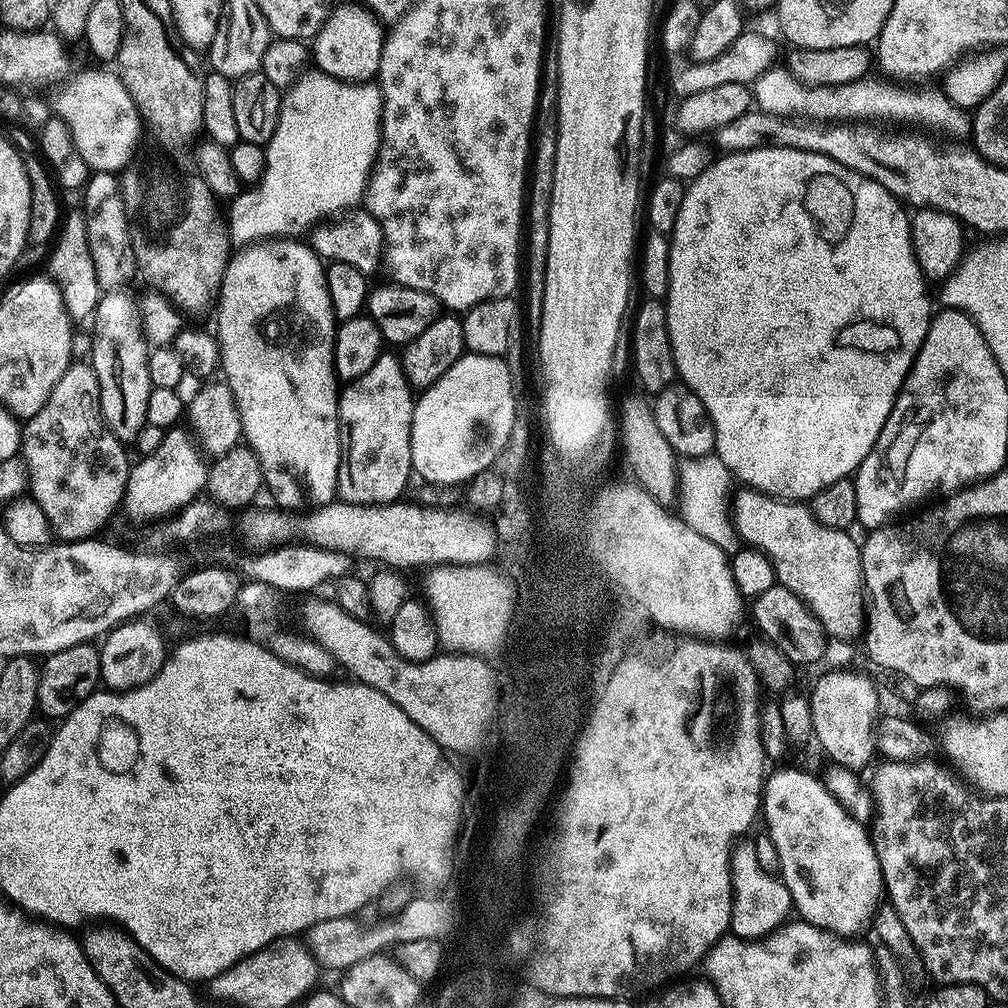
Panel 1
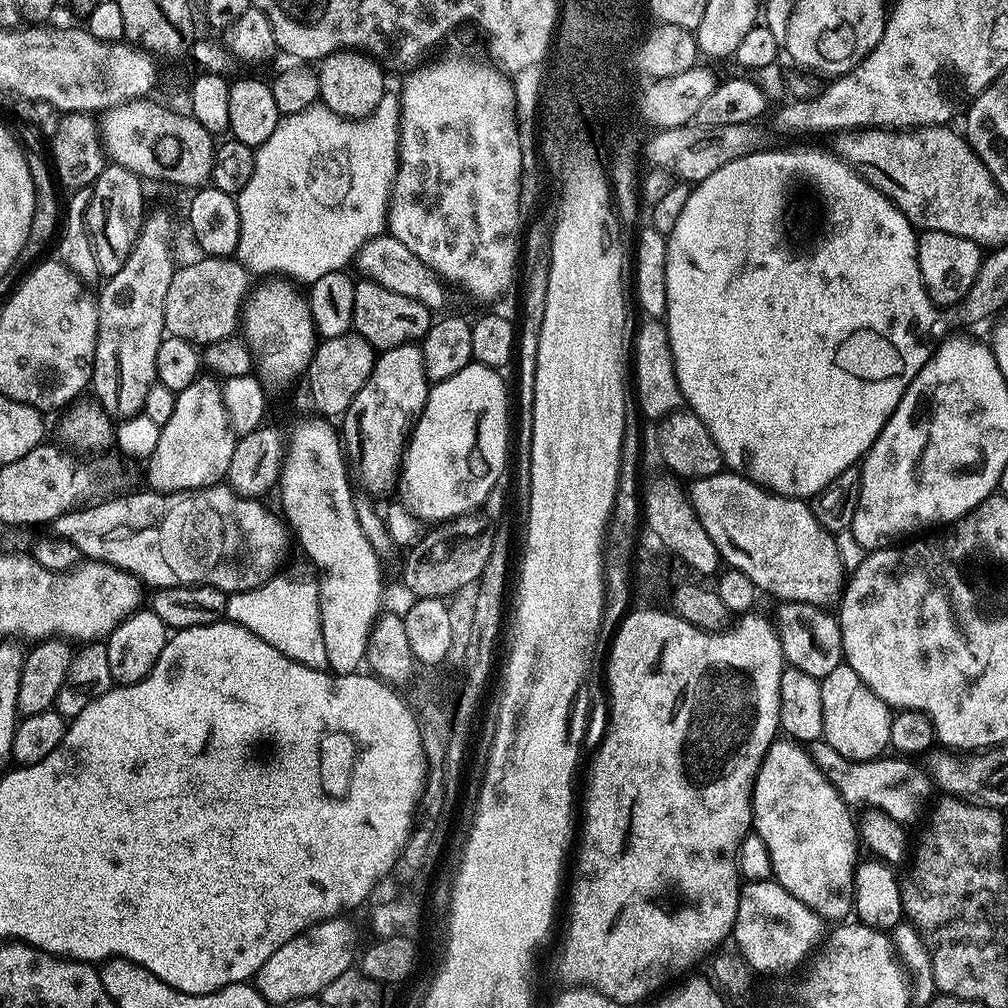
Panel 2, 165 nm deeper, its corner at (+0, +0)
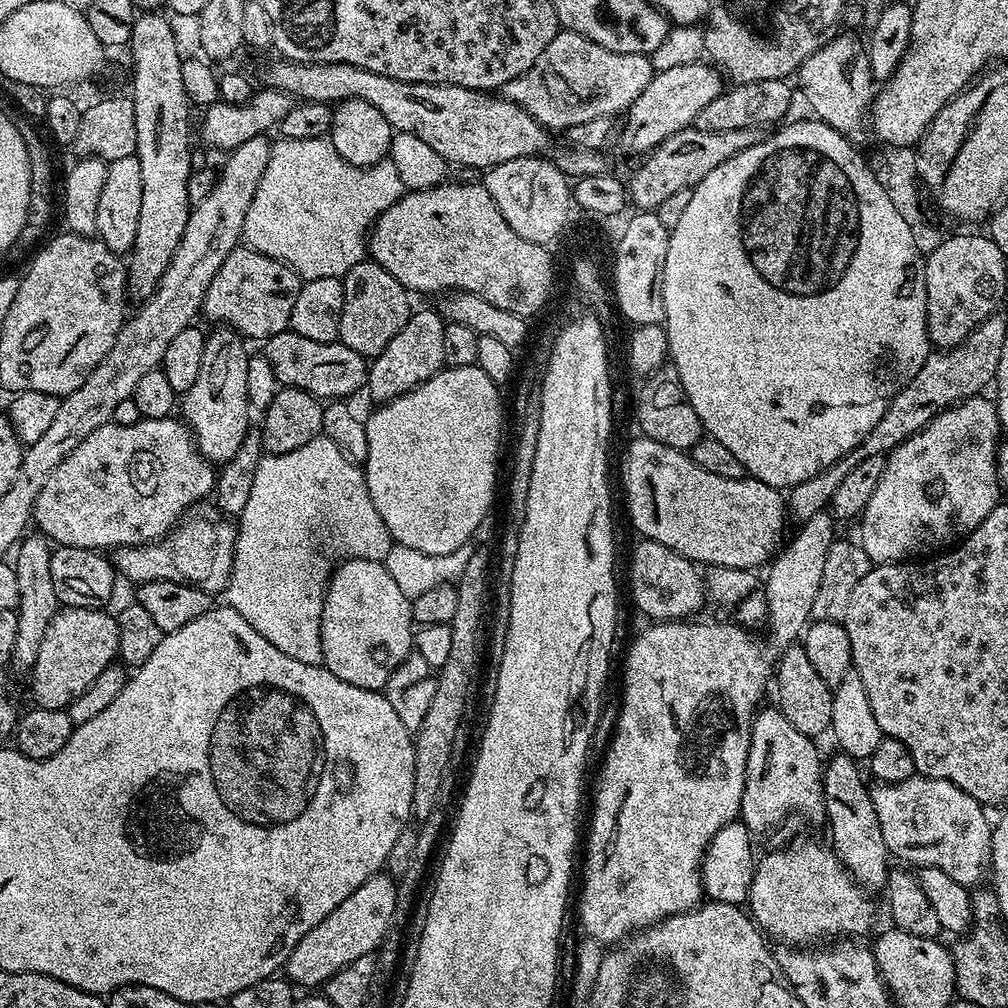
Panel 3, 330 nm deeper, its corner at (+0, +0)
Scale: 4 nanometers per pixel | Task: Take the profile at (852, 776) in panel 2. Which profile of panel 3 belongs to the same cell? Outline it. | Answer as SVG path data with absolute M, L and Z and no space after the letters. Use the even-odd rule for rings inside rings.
M915 774L900 783L879 783L871 789L874 810L877 811L879 825L882 826L883 841L893 857L900 857L918 868L940 869L950 875L954 882L972 888L987 875L992 861L992 824L985 814L985 807L972 795L946 779L930 779Z

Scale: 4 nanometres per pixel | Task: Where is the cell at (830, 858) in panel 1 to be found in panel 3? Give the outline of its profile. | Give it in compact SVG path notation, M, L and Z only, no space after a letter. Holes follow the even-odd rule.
M775 706L761 707L752 722L752 737L750 738L750 754L746 766L746 786L742 790L739 819L753 834L764 832L768 824L776 824L783 816L788 816L792 808L804 816L820 816L824 811L824 773L822 759L816 749L817 741L813 737L802 734L786 722L786 718Z

